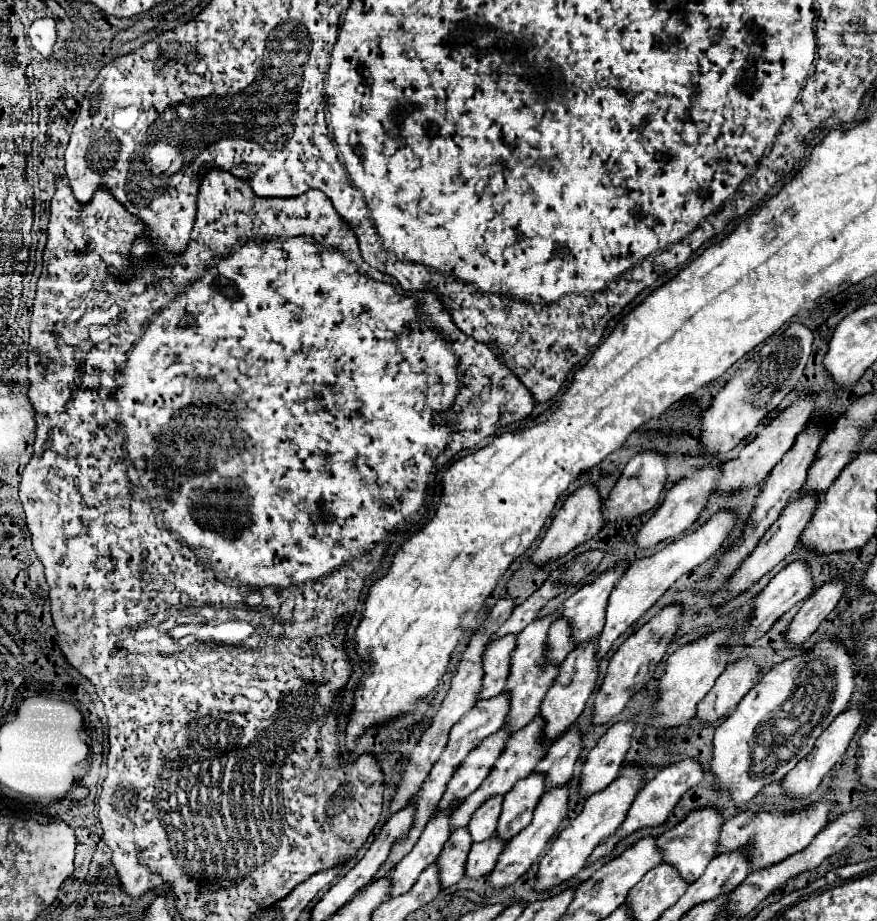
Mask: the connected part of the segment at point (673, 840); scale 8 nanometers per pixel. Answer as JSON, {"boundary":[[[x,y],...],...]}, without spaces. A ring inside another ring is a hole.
{"boundary":[[[700,807],[690,811],[676,827],[672,827],[668,833],[662,833],[658,837],[658,845],[664,849],[662,861],[676,865],[676,869],[682,873],[686,881],[696,881],[718,853],[718,847],[720,847],[718,837],[720,837],[722,825],[724,825],[724,817],[716,807]]]}

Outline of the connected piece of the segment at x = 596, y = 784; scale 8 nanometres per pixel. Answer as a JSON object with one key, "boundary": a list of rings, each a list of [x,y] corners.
{"boundary":[[[618,721],[614,723],[596,743],[596,747],[588,753],[586,765],[580,777],[580,791],[584,797],[604,789],[610,781],[614,781],[620,773],[620,765],[630,749],[632,733],[636,729],[634,721]]]}

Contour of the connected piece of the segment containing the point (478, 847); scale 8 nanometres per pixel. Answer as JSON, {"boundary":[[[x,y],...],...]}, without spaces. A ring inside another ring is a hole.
{"boundary":[[[498,835],[488,837],[486,841],[474,843],[468,855],[468,863],[466,863],[466,875],[468,877],[480,877],[480,875],[488,875],[494,867],[496,861],[500,857],[500,853],[504,851],[508,841],[504,841]]]}

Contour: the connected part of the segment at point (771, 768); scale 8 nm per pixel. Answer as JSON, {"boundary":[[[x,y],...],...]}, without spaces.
{"boundary":[[[824,637],[816,641],[812,649],[800,651],[796,657],[774,665],[772,671],[762,675],[762,679],[752,687],[752,691],[746,693],[734,713],[716,729],[714,759],[710,767],[710,771],[716,775],[716,785],[732,789],[732,799],[736,807],[744,809],[744,805],[766,783],[782,779],[790,769],[796,767],[800,759],[804,759],[812,751],[822,729],[826,729],[828,723],[832,723],[832,719],[846,709],[854,687],[854,657],[848,645],[838,637]]]}

